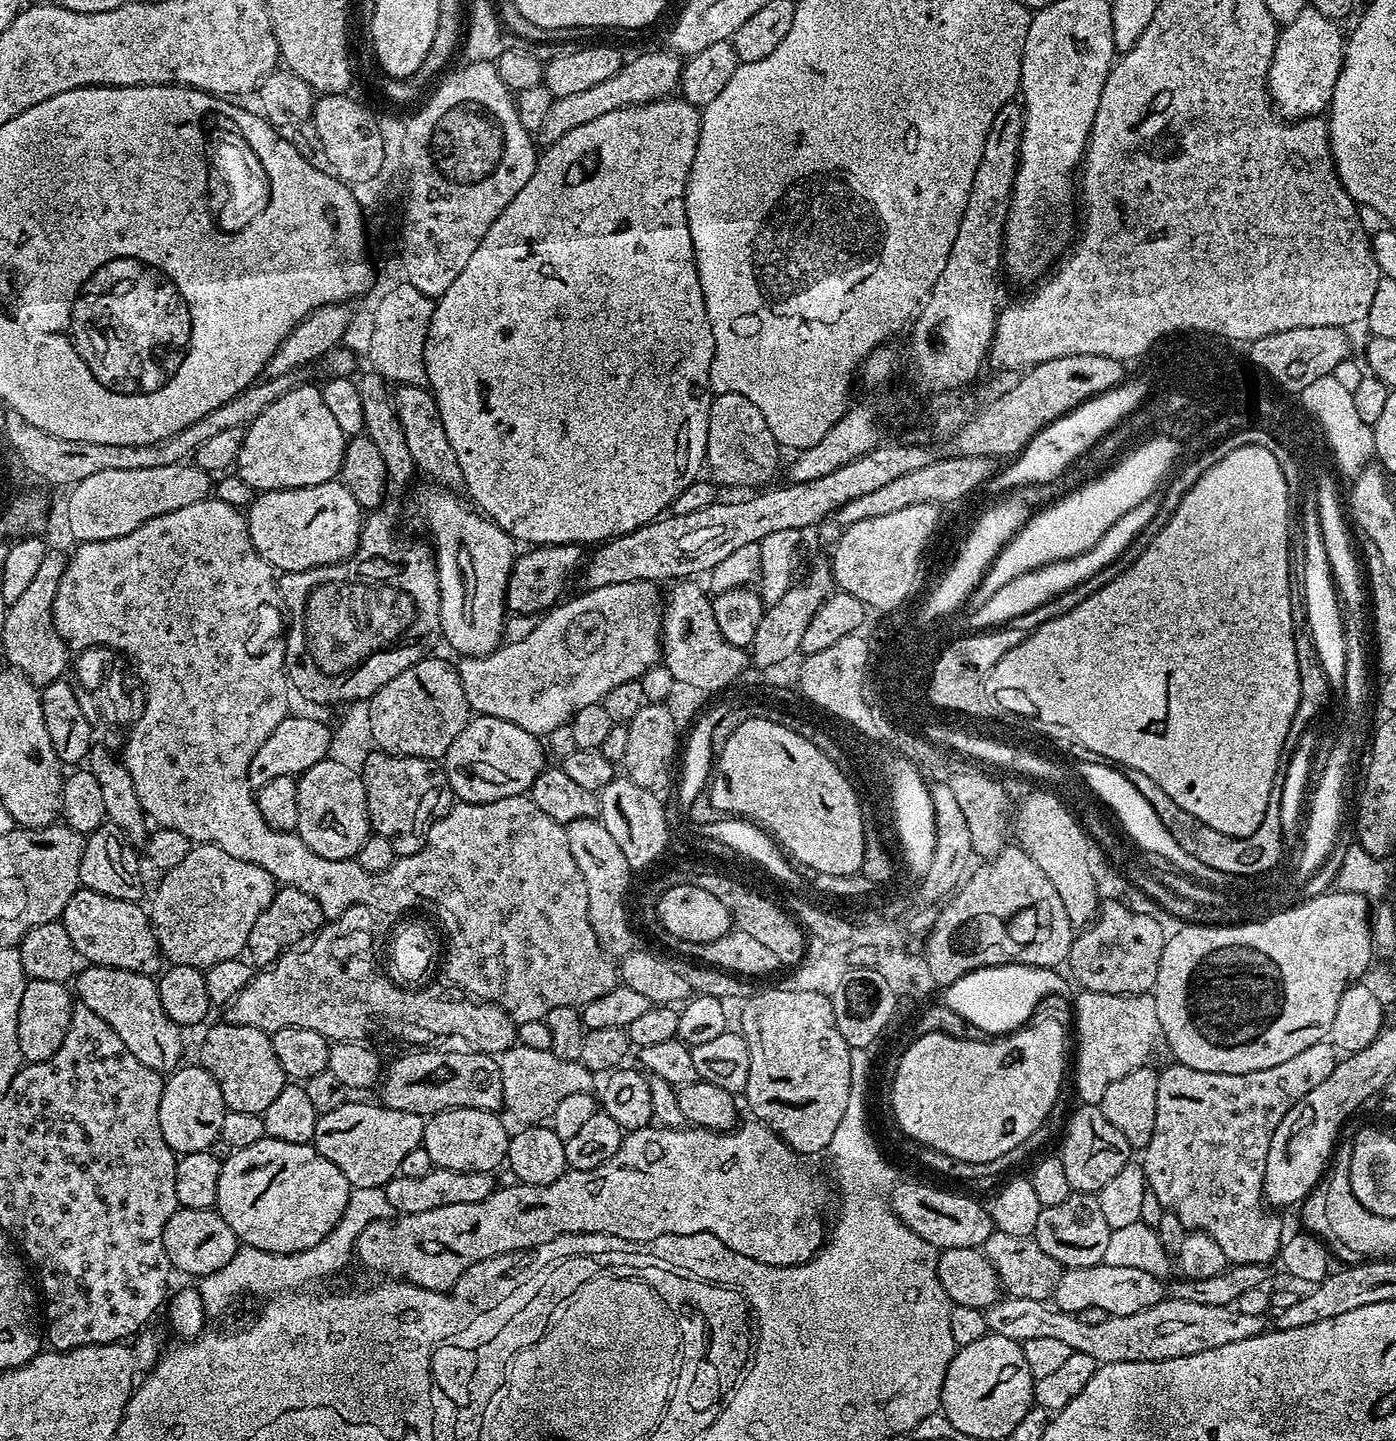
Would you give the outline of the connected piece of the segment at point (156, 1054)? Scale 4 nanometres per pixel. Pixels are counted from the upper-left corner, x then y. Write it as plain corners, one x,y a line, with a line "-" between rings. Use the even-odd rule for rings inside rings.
85,966
74,981
74,992
79,1003
94,1010
100,1018
111,1026
114,1034
118,1034
118,1038
122,1038
122,1042
126,1042
126,1050
130,1050
130,1054
134,1054
134,1058
138,1058
138,1062
142,1062
142,1066
150,1066
150,1070
161,1074
171,1074
181,1067
180,1055
184,1052
185,1033
179,1024
174,1023
169,1018
166,1010
162,1010
160,985
153,977
143,976
130,970

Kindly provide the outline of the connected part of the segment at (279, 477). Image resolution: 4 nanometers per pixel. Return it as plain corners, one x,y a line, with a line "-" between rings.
305,382
290,390
274,406
248,425
235,467
253,490
277,492
279,488
305,488
333,483
344,467
346,437
326,406
320,388

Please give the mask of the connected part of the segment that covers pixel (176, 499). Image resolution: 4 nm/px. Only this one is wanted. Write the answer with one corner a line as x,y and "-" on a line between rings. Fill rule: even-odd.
195,462
154,466
151,470
102,470
69,492
66,518
74,540
104,541
130,534
158,514
170,514
170,510
182,510
182,506
209,499
214,492
214,476

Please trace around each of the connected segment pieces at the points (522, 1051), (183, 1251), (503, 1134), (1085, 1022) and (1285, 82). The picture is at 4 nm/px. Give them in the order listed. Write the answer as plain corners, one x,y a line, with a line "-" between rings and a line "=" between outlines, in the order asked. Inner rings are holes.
517,1043
499,1057
500,1073
502,1074
502,1090
504,1091
504,1108
512,1111
512,1116
524,1126
536,1126
547,1121
554,1114
554,1109
558,1107
558,1102
562,1098
567,1098
569,1094
579,1092
592,1092
592,1080
594,1073
579,1060
563,1060
558,1058
552,1051
530,1050
525,1044
=
177,1207
166,1222
166,1230
162,1230
162,1242
173,1269
177,1273
185,1272
188,1276
196,1276
195,1278
203,1278
222,1270
222,1266
234,1258
238,1247
234,1230
230,1230
226,1218
222,1218
215,1208
194,1210
=
469,1108
440,1112
425,1123
422,1146
430,1153
433,1165
437,1168
449,1168
455,1172
495,1173
496,1167
505,1163
510,1139
510,1132
504,1129
500,1118
494,1112
=
1085,992
1080,1000
1080,1013
1076,1016
1076,1032
1080,1035
1080,1045
1076,1048
1076,1092
1084,1104
1096,1104
1109,1082
1149,1063
1148,1059
1156,1048
1156,1039
1160,1040
1162,1033
1160,1018
1151,999
1143,1000
1134,996
1136,994
=
1307,7
1294,18
1294,22
1283,25
1276,41
1274,58
1268,71
1268,95
1275,111
1285,121
1304,120
1307,116
1320,116
1332,103
1334,86
1344,65
1345,33
1335,20
1318,14
1318,10

